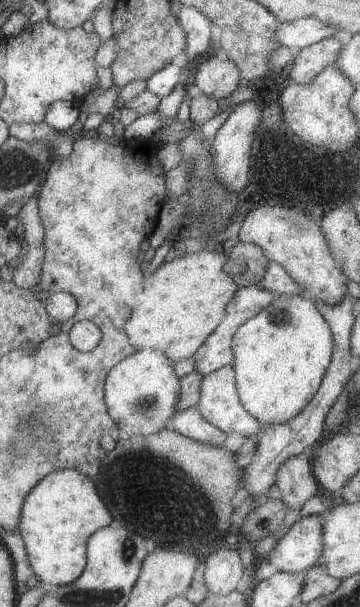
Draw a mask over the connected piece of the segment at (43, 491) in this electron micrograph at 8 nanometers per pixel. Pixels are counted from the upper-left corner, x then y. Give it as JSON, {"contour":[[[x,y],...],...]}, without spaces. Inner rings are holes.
{"contour":[[[75,469],[56,470],[42,478],[25,498],[20,516],[19,533],[25,542],[30,568],[42,584],[52,588],[68,587],[83,574],[87,562],[87,540],[97,529],[113,524],[93,479]]]}

